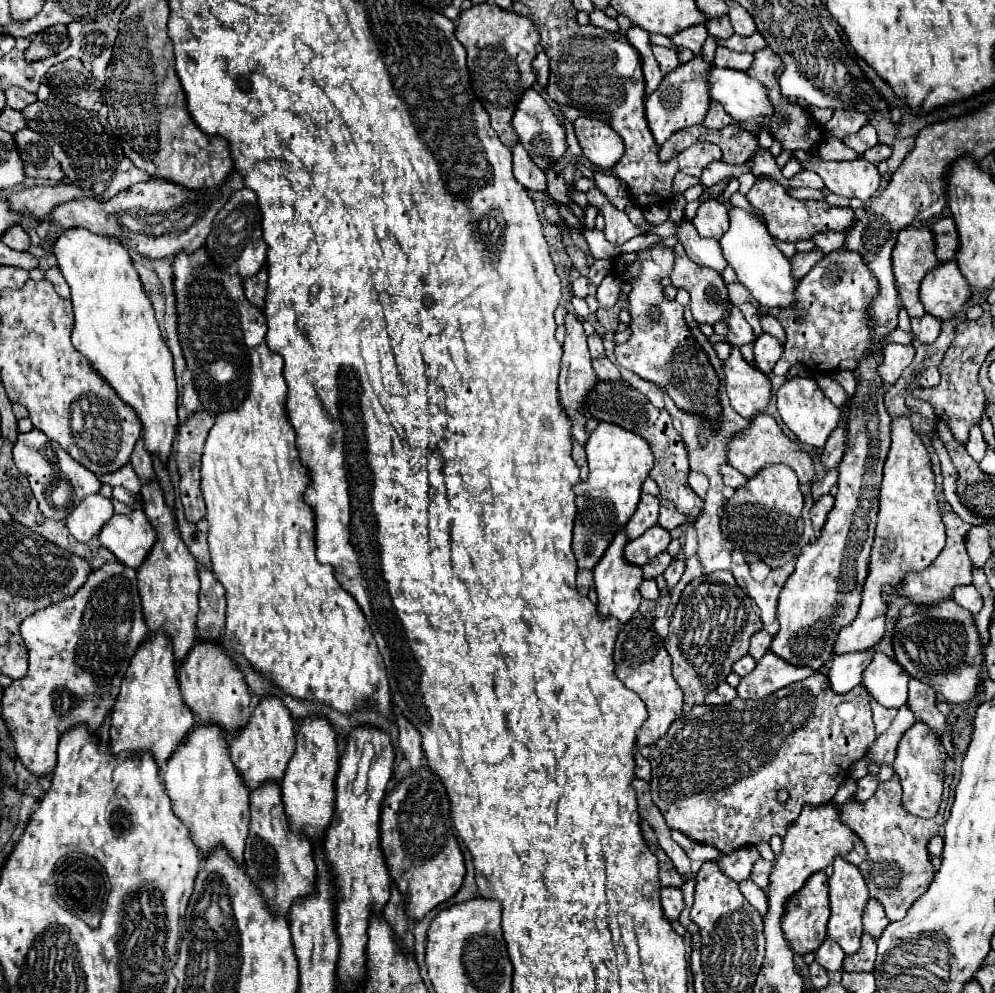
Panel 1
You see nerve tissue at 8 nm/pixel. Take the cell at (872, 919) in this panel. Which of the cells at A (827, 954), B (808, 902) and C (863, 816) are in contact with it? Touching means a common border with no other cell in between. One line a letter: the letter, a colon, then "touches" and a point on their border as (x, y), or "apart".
A: apart
B: apart
C: touches (882, 907)

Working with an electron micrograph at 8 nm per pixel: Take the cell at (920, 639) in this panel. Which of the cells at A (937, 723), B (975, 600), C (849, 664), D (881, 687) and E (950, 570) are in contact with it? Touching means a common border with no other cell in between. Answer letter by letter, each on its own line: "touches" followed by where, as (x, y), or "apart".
A: touches (928, 685)
B: touches (961, 607)
C: apart
D: touches (902, 667)
E: touches (933, 605)

